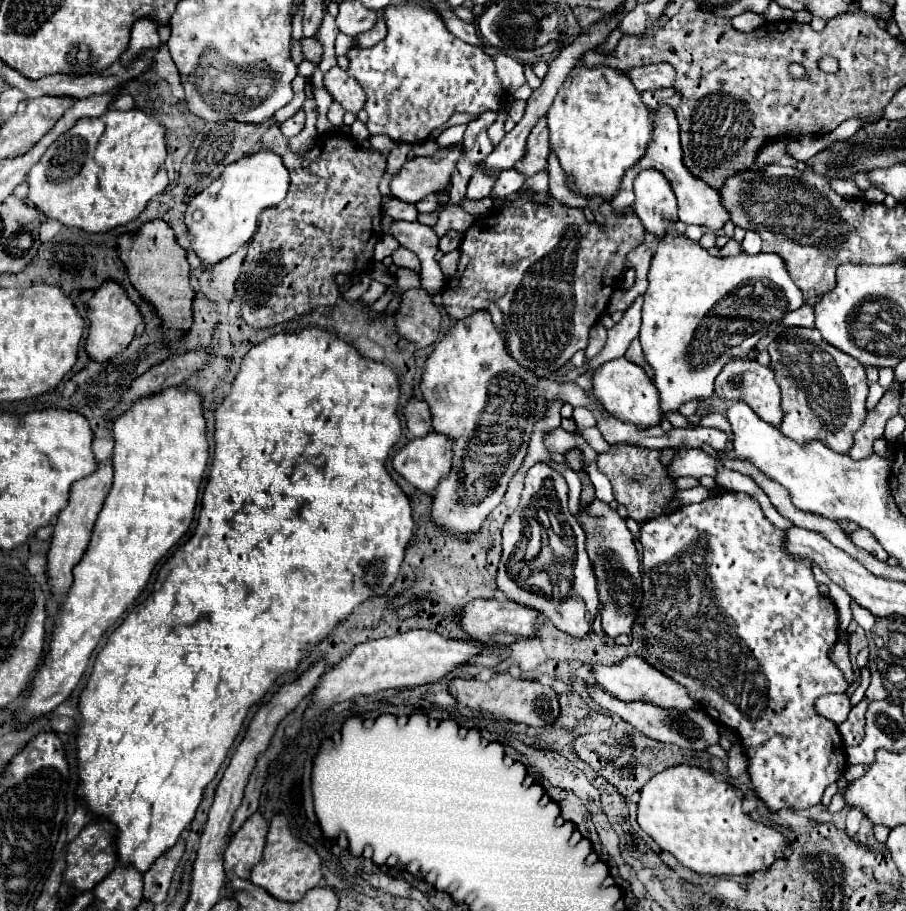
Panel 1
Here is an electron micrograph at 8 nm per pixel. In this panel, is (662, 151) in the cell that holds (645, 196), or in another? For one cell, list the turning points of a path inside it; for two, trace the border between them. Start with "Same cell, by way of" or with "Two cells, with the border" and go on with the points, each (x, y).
Two cells, with the border (633, 208), (633, 200), (635, 200), (633, 182), (638, 173), (644, 169), (654, 168), (662, 173), (668, 180), (668, 183), (670, 183), (675, 196)

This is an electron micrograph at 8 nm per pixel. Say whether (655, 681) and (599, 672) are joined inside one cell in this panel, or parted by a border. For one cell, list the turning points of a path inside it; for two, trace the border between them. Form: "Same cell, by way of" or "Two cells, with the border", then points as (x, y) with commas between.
Same cell, by way of (627, 677)

